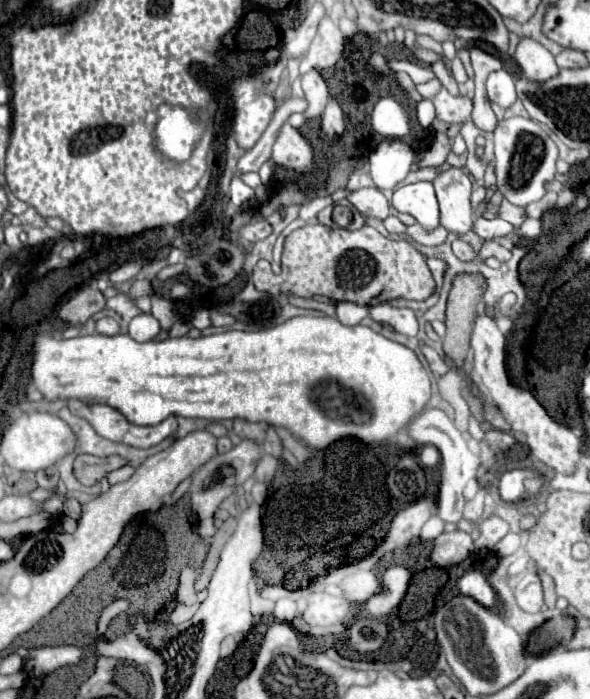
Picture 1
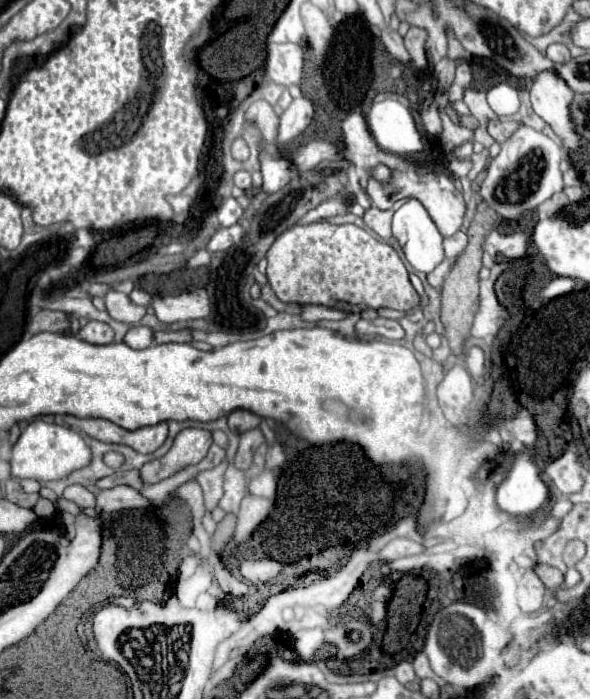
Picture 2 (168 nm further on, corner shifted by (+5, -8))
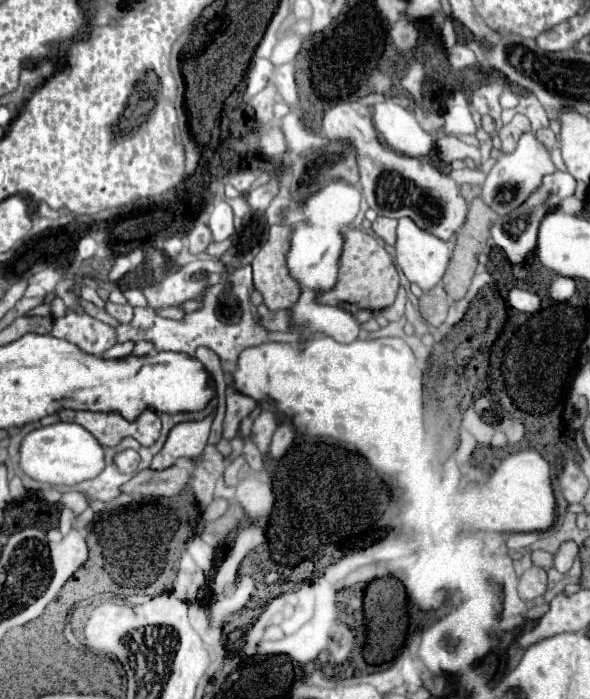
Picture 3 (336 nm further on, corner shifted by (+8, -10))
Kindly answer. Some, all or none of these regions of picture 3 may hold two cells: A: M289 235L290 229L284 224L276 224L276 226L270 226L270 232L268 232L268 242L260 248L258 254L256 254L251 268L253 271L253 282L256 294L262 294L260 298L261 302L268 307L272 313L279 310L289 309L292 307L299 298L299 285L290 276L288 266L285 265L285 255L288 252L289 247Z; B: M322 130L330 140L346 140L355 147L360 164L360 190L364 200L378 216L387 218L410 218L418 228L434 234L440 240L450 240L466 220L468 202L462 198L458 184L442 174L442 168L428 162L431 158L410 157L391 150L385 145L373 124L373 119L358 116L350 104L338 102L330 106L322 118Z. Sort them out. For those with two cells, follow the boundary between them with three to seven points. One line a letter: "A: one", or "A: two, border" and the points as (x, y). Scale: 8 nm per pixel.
A: one
B: one

